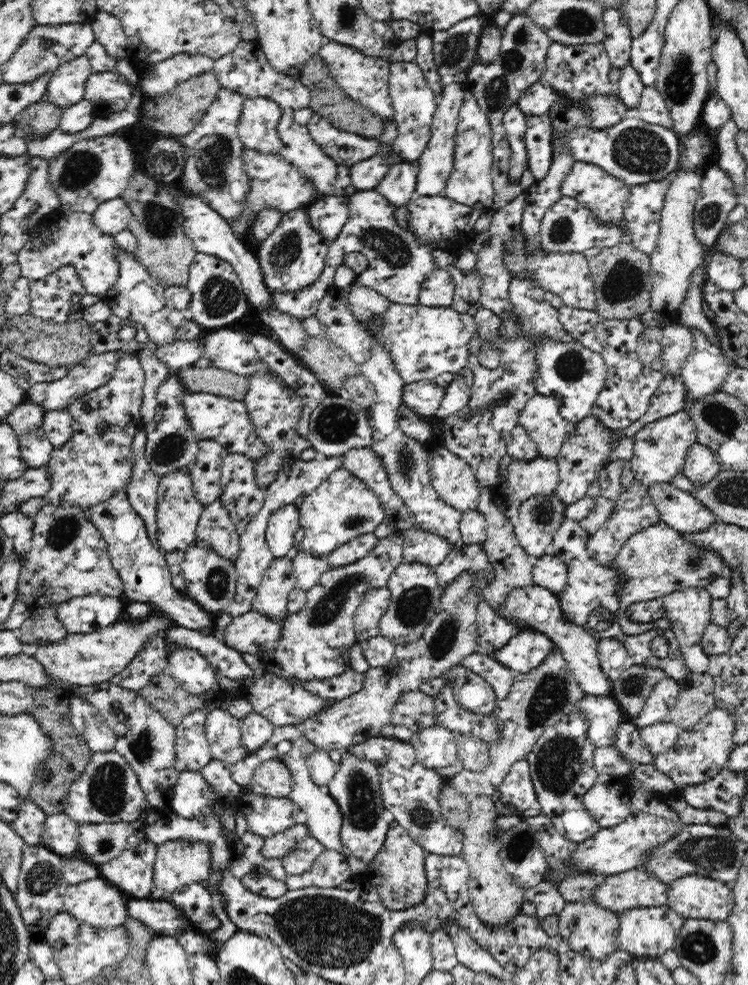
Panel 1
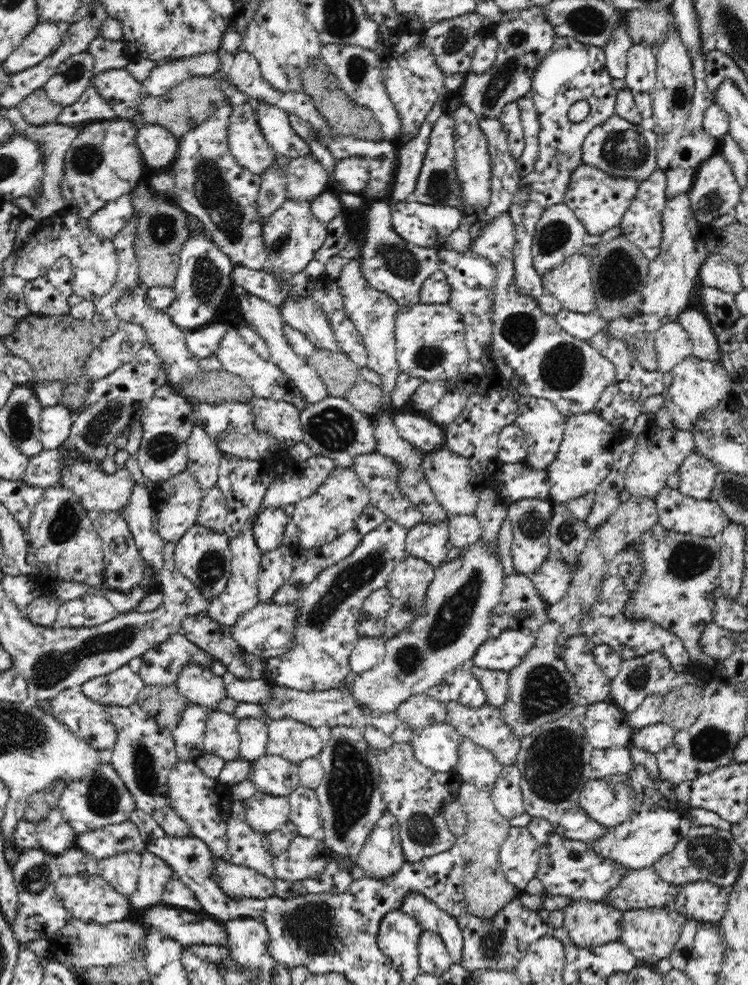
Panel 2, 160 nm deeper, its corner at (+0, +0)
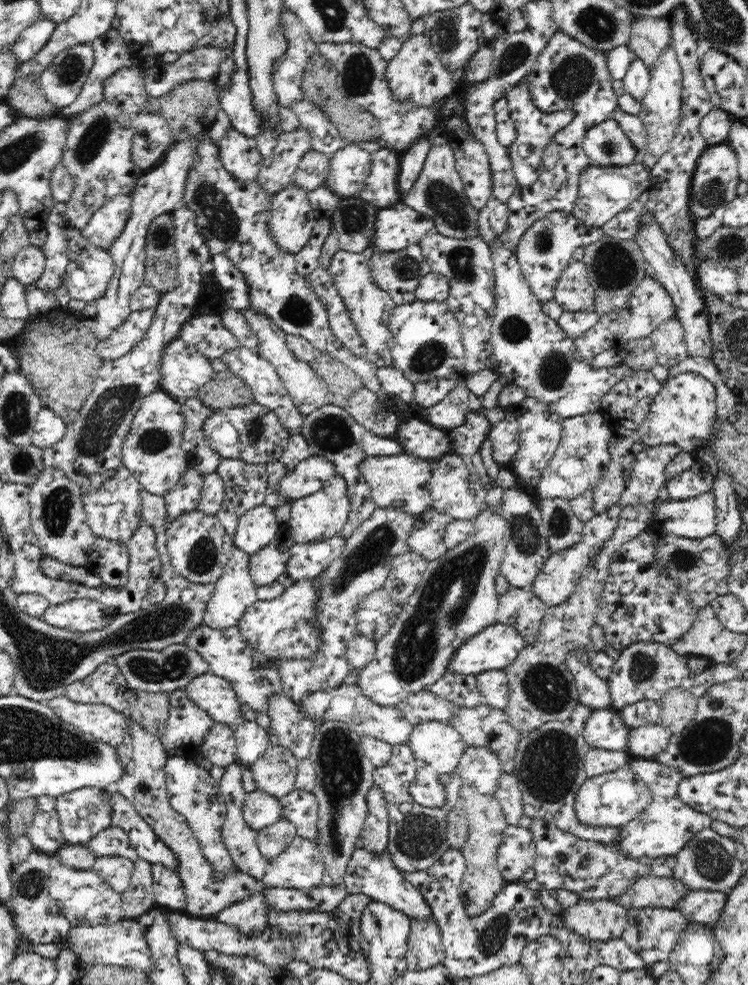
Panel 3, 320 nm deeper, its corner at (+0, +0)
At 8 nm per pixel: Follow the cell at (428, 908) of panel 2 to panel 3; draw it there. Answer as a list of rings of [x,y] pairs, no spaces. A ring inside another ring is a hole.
[[[357,842],[352,852],[343,883],[346,885],[348,895],[364,894],[374,901],[390,905],[391,908],[397,909],[410,918],[433,918],[432,910],[426,905],[427,900],[414,885],[406,881],[404,873],[396,868],[392,858],[388,854],[372,853],[364,849],[360,842]]]

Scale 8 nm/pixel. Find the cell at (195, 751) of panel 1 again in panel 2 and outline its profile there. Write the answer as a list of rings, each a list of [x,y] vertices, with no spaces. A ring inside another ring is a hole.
[[[188,703],[176,728],[171,730],[176,758],[180,762],[195,762],[205,752],[204,736],[208,710]]]

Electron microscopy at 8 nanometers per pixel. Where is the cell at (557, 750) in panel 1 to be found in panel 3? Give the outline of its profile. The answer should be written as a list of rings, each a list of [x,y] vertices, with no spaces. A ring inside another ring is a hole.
[[[580,704],[565,721],[550,721],[523,734],[514,758],[514,776],[519,781],[524,816],[553,823],[582,840],[617,844],[622,838],[620,828],[581,824],[574,809],[576,794],[588,778],[582,760],[592,747],[584,738],[583,728],[592,711]]]

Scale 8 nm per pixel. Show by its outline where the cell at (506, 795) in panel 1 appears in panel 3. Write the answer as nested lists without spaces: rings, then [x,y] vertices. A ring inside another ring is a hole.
[[[502,774],[494,794],[501,805],[506,825],[516,826],[524,816],[519,781],[514,774]]]

